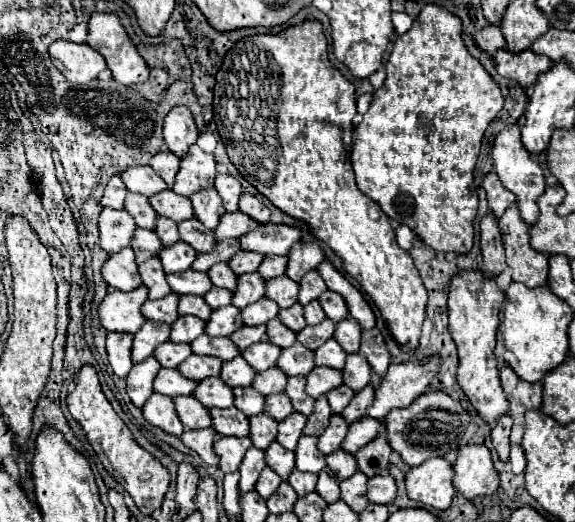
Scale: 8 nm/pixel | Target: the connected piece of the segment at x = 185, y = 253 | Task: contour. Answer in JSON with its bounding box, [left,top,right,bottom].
[159,240,197,274]

